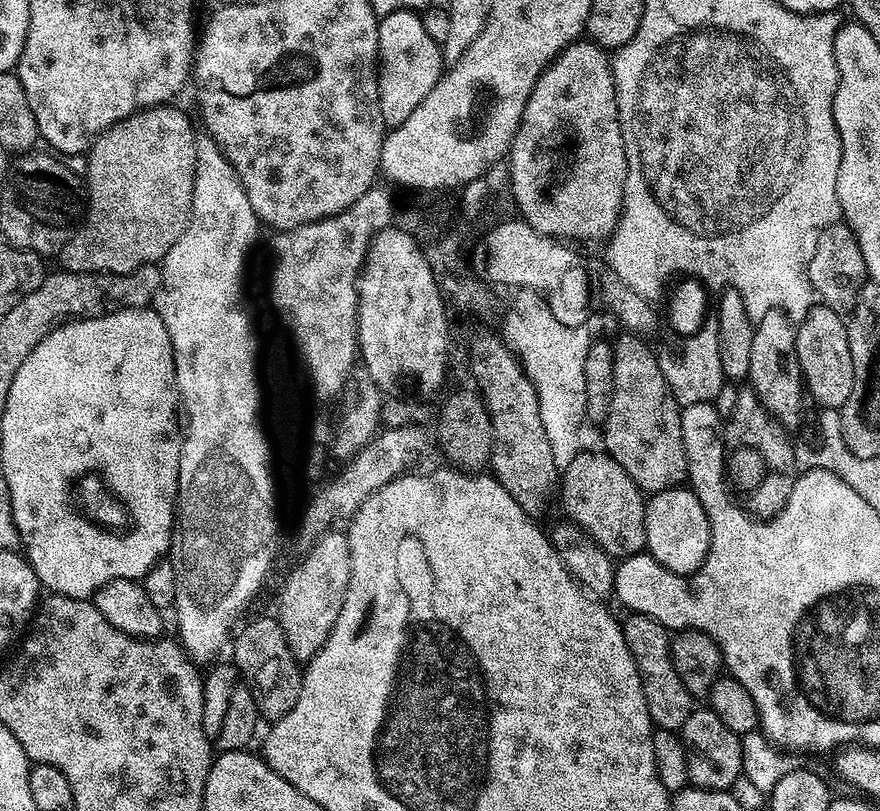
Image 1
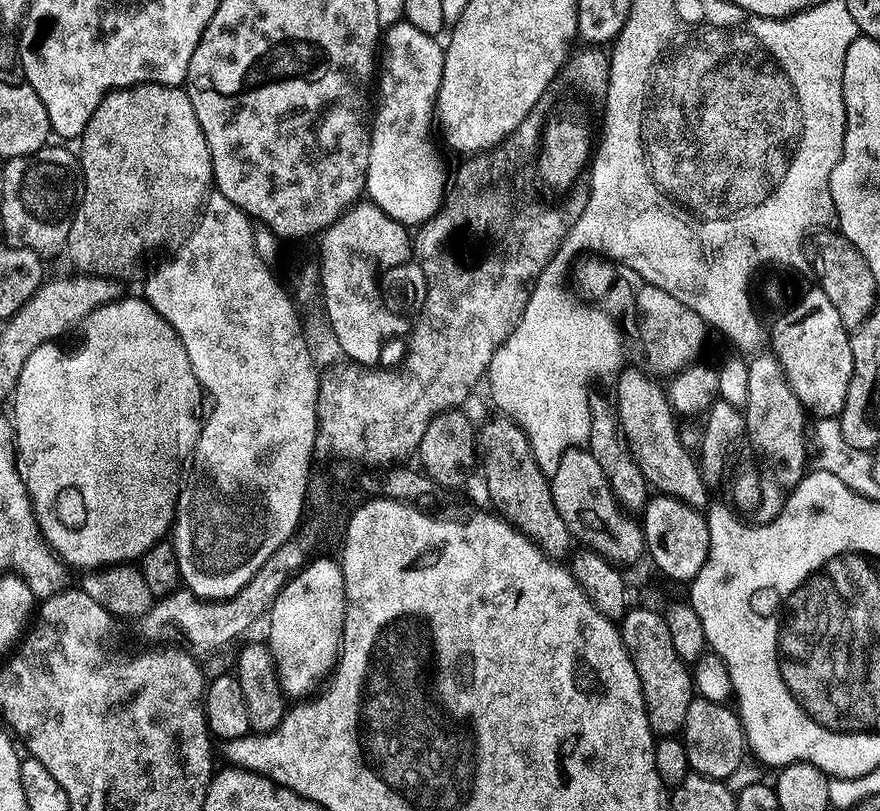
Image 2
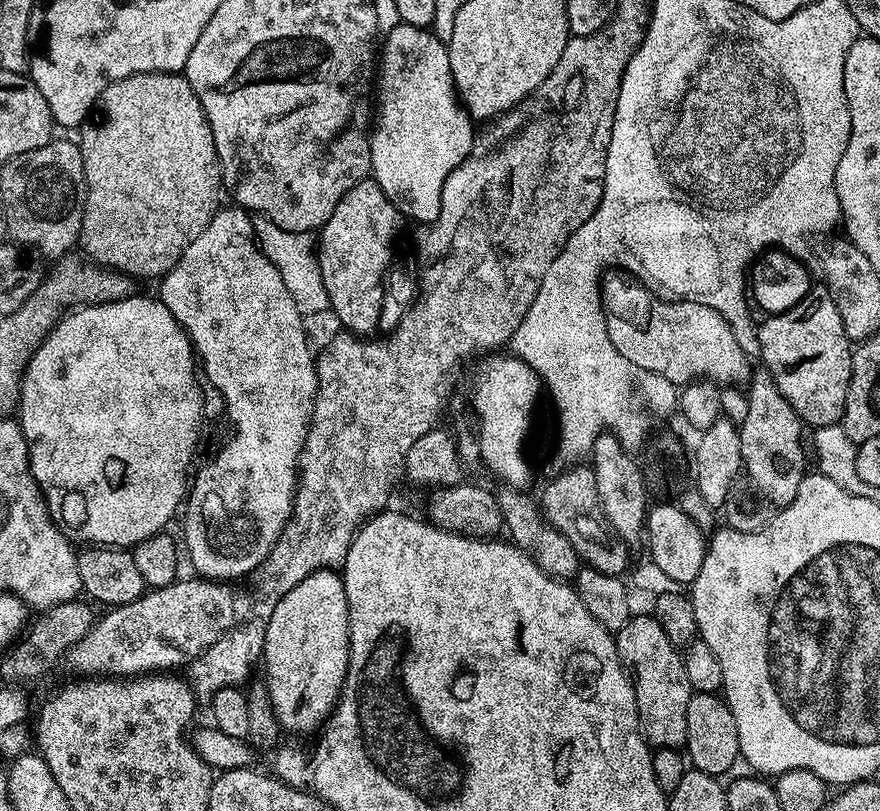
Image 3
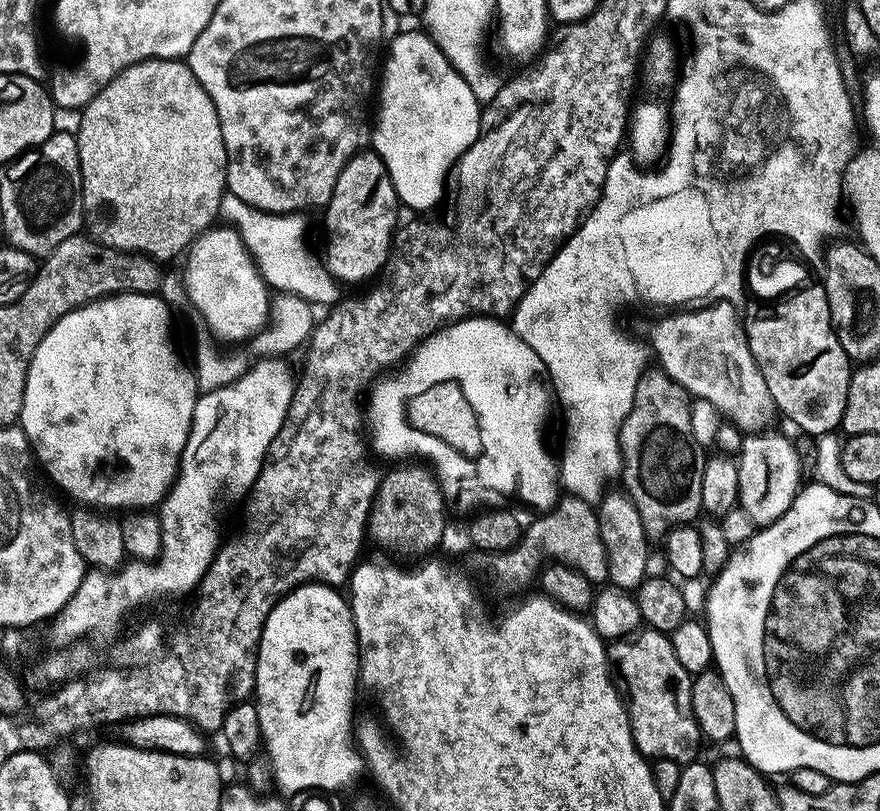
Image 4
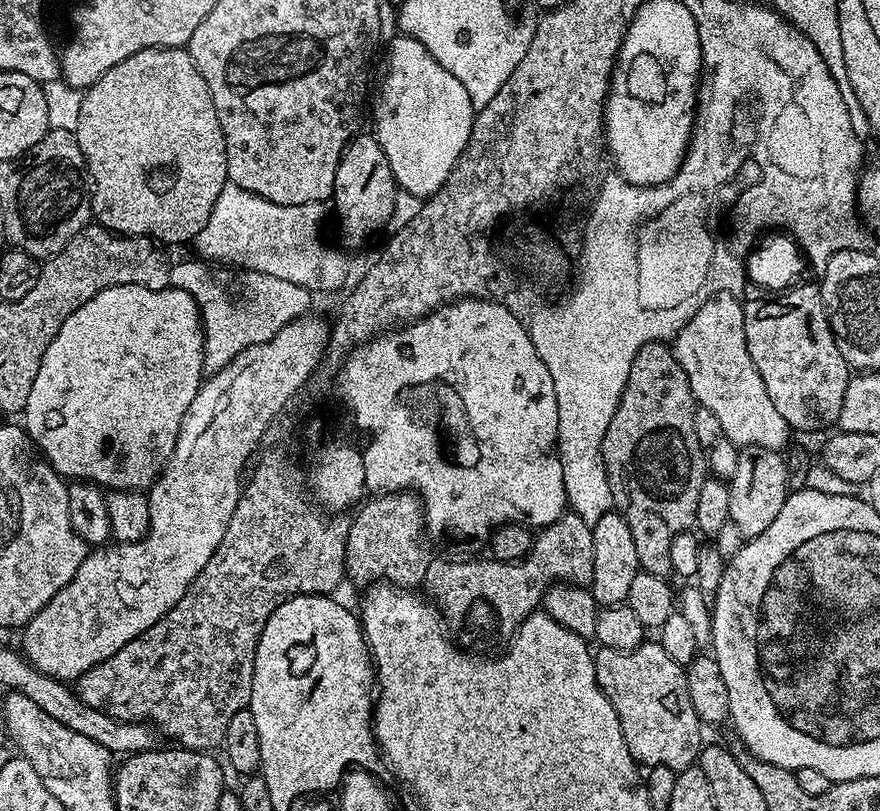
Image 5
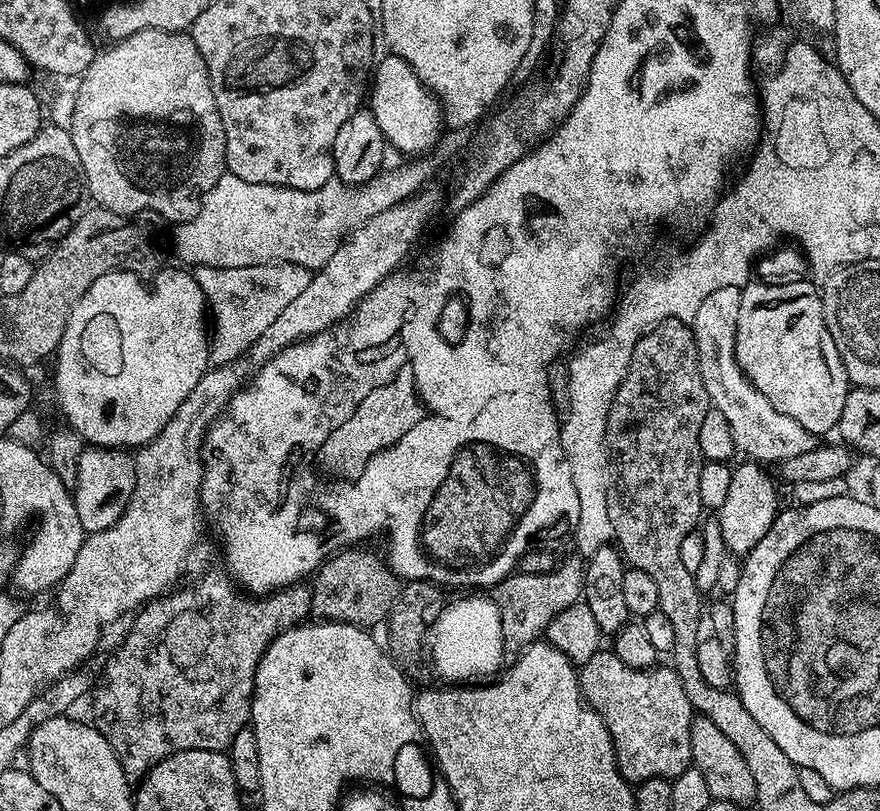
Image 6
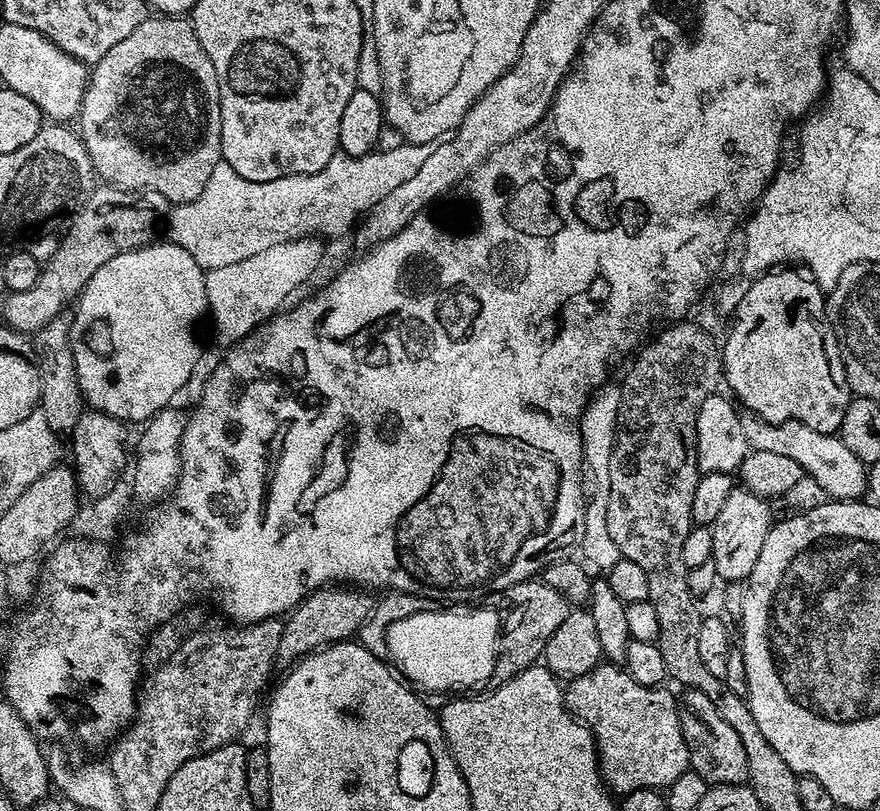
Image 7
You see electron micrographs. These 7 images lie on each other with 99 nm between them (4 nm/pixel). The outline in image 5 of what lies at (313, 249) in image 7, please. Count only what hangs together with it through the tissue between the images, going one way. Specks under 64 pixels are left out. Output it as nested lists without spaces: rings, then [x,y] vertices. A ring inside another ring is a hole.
[[[196,258],[172,264],[169,285],[190,293],[196,301],[202,323],[202,351],[204,354],[204,372],[220,372],[234,358],[252,345],[272,340],[282,326],[309,313],[312,300],[311,292],[286,279],[261,272],[248,272],[242,284],[246,292],[244,304],[234,304],[224,292],[217,280],[208,270],[209,265]]]

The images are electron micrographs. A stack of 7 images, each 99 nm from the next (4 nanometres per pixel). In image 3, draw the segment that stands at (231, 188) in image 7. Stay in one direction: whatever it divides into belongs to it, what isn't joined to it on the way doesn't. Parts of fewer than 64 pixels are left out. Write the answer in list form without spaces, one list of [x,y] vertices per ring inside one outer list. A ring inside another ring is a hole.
[[[258,215],[252,216],[252,225],[256,231],[261,252],[276,267],[278,274],[282,274],[282,282],[286,282],[286,290],[290,290],[290,298],[294,298],[298,310],[308,318],[318,315],[319,312],[327,313],[330,305],[326,286],[322,282],[318,248],[314,243],[313,233],[282,230],[274,226],[274,222]]]

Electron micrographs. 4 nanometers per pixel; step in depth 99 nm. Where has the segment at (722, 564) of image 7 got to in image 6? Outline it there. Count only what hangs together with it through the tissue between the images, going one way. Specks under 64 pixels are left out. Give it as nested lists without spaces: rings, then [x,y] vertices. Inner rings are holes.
[[[740,462],[732,468],[730,490],[727,491],[726,502],[718,510],[722,538],[727,551],[737,558],[748,555],[758,542],[770,530],[778,515],[776,508],[776,484],[768,477],[769,469],[759,462]]]

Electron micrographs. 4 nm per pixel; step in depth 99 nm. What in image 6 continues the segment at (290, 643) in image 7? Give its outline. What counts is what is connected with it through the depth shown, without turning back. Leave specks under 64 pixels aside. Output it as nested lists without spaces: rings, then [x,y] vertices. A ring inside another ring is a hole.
[[[349,546],[331,556],[328,557],[327,560],[324,561],[323,564],[320,565],[319,568],[316,569],[314,575],[310,580],[310,587],[312,590],[312,610],[311,615],[316,618],[323,618],[326,620],[342,620],[345,624],[353,624],[354,626],[358,626],[359,628],[367,628],[369,630],[375,629],[375,624],[383,625],[385,621],[388,620],[392,608],[398,602],[399,594],[401,592],[402,581],[399,576],[396,575],[395,572],[392,571],[388,566],[387,559],[383,555],[380,556],[376,552],[371,552],[368,549],[368,546]]]

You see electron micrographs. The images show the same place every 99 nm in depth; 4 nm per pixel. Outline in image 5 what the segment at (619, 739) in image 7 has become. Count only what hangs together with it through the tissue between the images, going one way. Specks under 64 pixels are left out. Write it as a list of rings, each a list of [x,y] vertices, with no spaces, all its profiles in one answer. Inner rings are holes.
[[[659,642],[639,644],[633,652],[597,647],[596,681],[614,706],[626,746],[637,765],[657,768],[663,764],[677,773],[697,763],[702,741],[702,721],[690,700],[685,665],[674,662]]]

